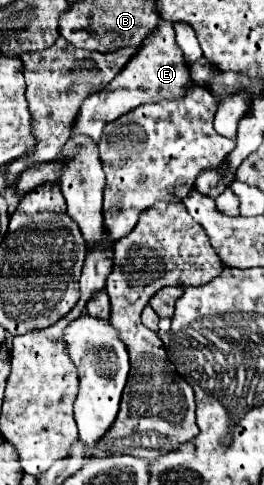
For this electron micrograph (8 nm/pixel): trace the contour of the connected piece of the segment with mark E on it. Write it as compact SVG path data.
M163 21L161 29L157 29L157 33L149 35L143 41L141 53L137 53L137 57L133 57L133 61L129 61L129 65L101 93L85 99L85 103L79 111L79 117L73 125L73 135L85 133L93 141L99 141L103 127L107 123L115 121L117 117L121 117L123 113L129 113L131 109L145 105L145 103L181 99L189 93L189 89L193 85L195 83L191 81L189 65L179 49L179 45L175 43L173 25L169 25L169 21Z

